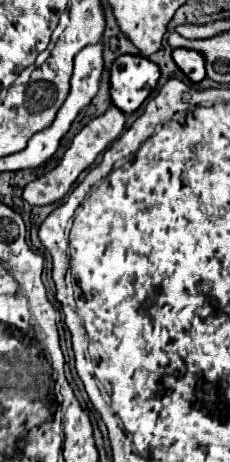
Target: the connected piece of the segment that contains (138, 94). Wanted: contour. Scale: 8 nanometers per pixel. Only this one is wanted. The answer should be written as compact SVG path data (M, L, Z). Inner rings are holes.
M120 55L110 65L110 101L122 113L136 111L152 93L160 69L140 55Z

